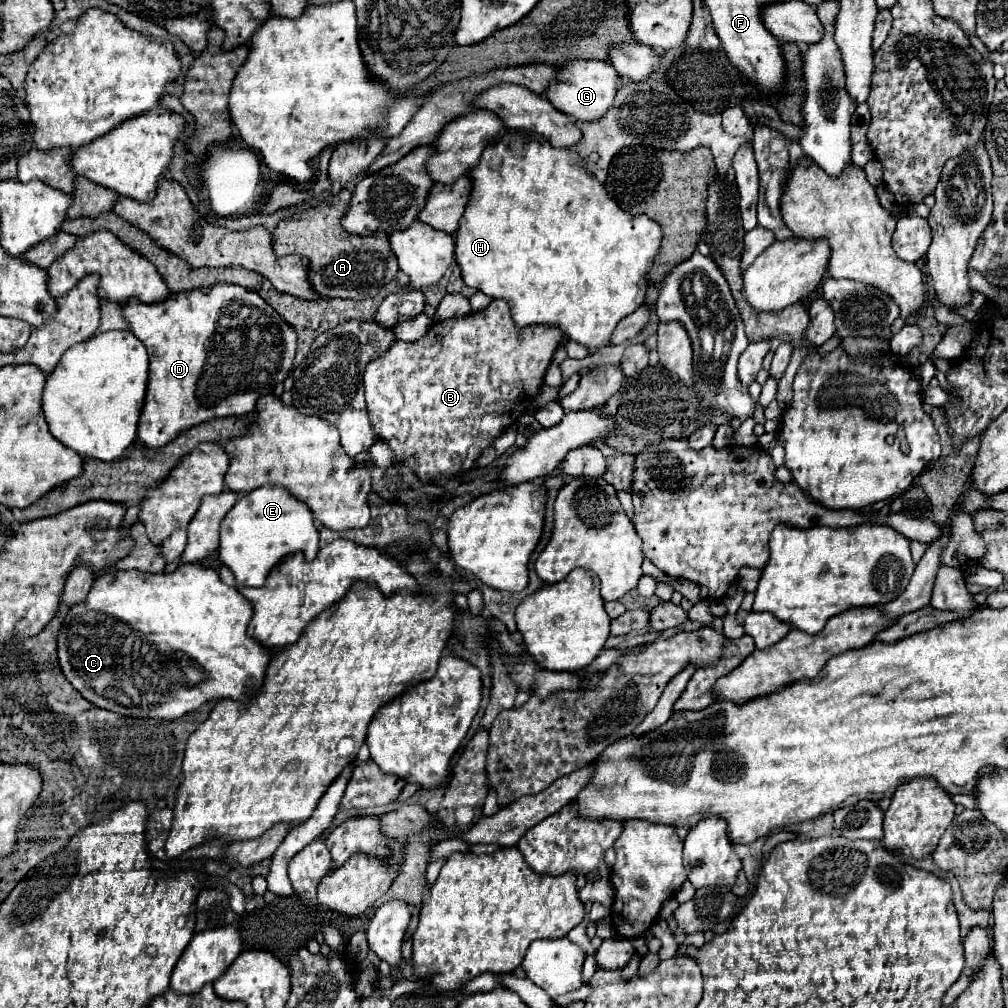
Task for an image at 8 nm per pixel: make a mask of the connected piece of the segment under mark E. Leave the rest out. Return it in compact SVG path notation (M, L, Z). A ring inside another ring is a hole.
M261 485L243 495L223 519L219 559L233 571L241 585L261 587L273 565L297 551L303 551L311 561L319 551L319 531L307 505L295 501L295 497L291 497L287 489L279 489L279 485Z

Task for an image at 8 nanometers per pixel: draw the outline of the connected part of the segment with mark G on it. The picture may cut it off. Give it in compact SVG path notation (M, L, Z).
M571 61L571 65L563 65L563 69L557 69L557 79L547 87L545 97L551 101L551 105L559 111L563 111L569 117L575 117L579 121L593 121L607 113L611 107L611 101L617 93L617 71L611 63L603 61Z

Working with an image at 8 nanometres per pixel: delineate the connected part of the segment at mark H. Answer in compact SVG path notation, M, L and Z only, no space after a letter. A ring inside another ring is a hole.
M505 129L503 137L499 137L499 141L491 141L491 145L487 145L487 149L483 151L483 157L479 159L479 165L475 165L475 169L471 169L471 173L469 173L475 189L471 189L471 201L467 201L467 209L459 221L459 229L455 231L455 261L461 267L463 283L471 289L483 291L485 295L489 295L493 299L505 299L509 303L513 321L519 327L537 325L537 323L559 325L569 339L581 343L589 349L597 349L597 347L609 343L613 329L617 327L617 323L623 317L631 315L635 309L639 309L643 305L645 293L647 293L647 271L651 269L651 263L659 251L661 227L647 215L631 215L631 213L619 209L617 203L607 195L603 185L599 185L599 181L593 175L589 175L589 171L583 165L577 165L577 159L581 159L577 151L555 149L549 145L547 139L543 139L535 133Z

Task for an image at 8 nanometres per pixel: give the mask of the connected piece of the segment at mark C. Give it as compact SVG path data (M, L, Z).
M179 565L173 573L139 573L139 571L109 571L99 575L93 585L89 595L85 597L83 603L75 605L75 609L69 609L69 613L63 619L63 625L57 635L57 657L59 657L59 667L63 669L63 675L71 685L91 703L95 703L101 709L115 711L121 715L131 715L131 717L155 717L155 719L179 719L189 711L195 711L197 707L209 703L211 699L235 699L235 701L247 701L255 691L261 687L265 669L271 661L271 651L265 649L263 645L257 645L253 637L247 635L247 627L253 615L251 603L235 589L225 585L217 571L199 567L199 565Z

